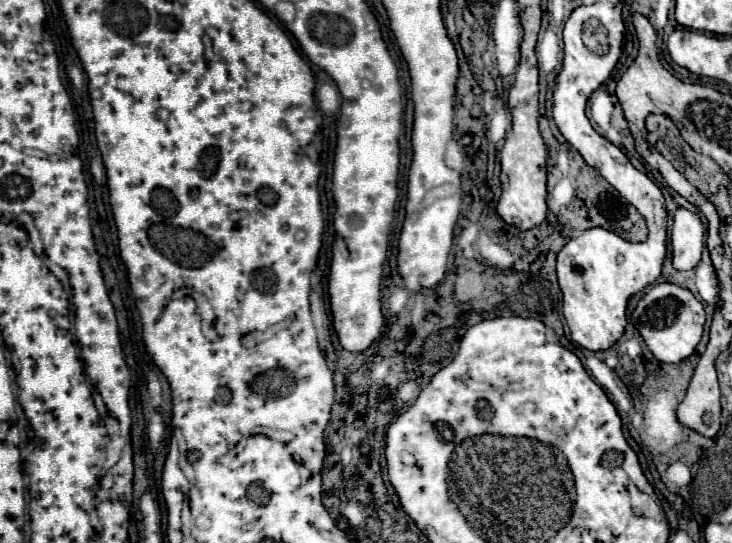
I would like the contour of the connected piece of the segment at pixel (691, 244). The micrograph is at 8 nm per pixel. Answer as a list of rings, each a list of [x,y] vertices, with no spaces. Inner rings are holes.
[[[677,208],[671,228],[671,252],[675,270],[691,270],[701,260],[703,222],[695,212]]]

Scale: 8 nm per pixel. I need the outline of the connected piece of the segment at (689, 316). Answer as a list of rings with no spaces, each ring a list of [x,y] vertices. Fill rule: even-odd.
[[[671,282],[653,284],[637,302],[631,312],[631,324],[637,328],[641,338],[645,340],[647,348],[653,356],[661,362],[681,362],[695,352],[697,342],[703,334],[705,324],[705,308],[703,304],[691,294],[691,290],[681,288]]]

